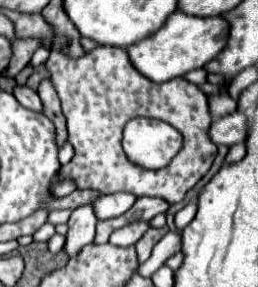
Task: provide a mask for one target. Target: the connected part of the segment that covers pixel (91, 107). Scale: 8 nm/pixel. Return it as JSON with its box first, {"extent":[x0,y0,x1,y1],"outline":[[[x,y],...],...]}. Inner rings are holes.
{"extent":[47,47,217,203],"outline":[[[95,47],[81,55],[78,59],[71,59],[62,50],[50,52],[47,59],[47,69],[51,73],[51,81],[57,87],[63,115],[67,117],[67,129],[69,129],[69,141],[75,147],[75,157],[71,163],[61,167],[61,175],[71,177],[77,181],[77,189],[99,189],[103,193],[115,193],[115,191],[129,191],[137,197],[149,195],[149,197],[163,197],[169,203],[179,203],[185,199],[185,195],[201,181],[201,177],[209,171],[213,159],[217,155],[217,146],[207,141],[207,131],[213,121],[209,113],[209,101],[207,95],[199,89],[199,85],[189,83],[183,77],[177,77],[169,83],[155,83],[141,75],[133,63],[127,57],[125,49],[119,47]],[[133,117],[159,117],[161,121],[171,123],[177,127],[185,137],[185,153],[177,155],[171,165],[159,171],[143,171],[141,167],[135,167],[129,163],[125,153],[119,153],[119,143],[123,137],[123,127]]]}

